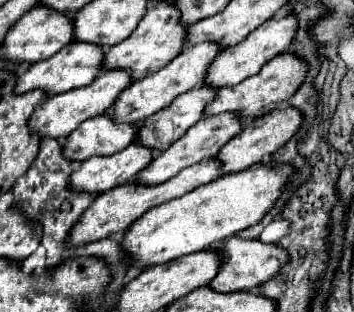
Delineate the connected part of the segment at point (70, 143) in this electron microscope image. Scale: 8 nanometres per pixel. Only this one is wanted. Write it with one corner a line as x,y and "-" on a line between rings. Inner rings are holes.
110,114
84,120
64,142
64,156
70,160
88,160
124,150
138,138
138,124
116,122

